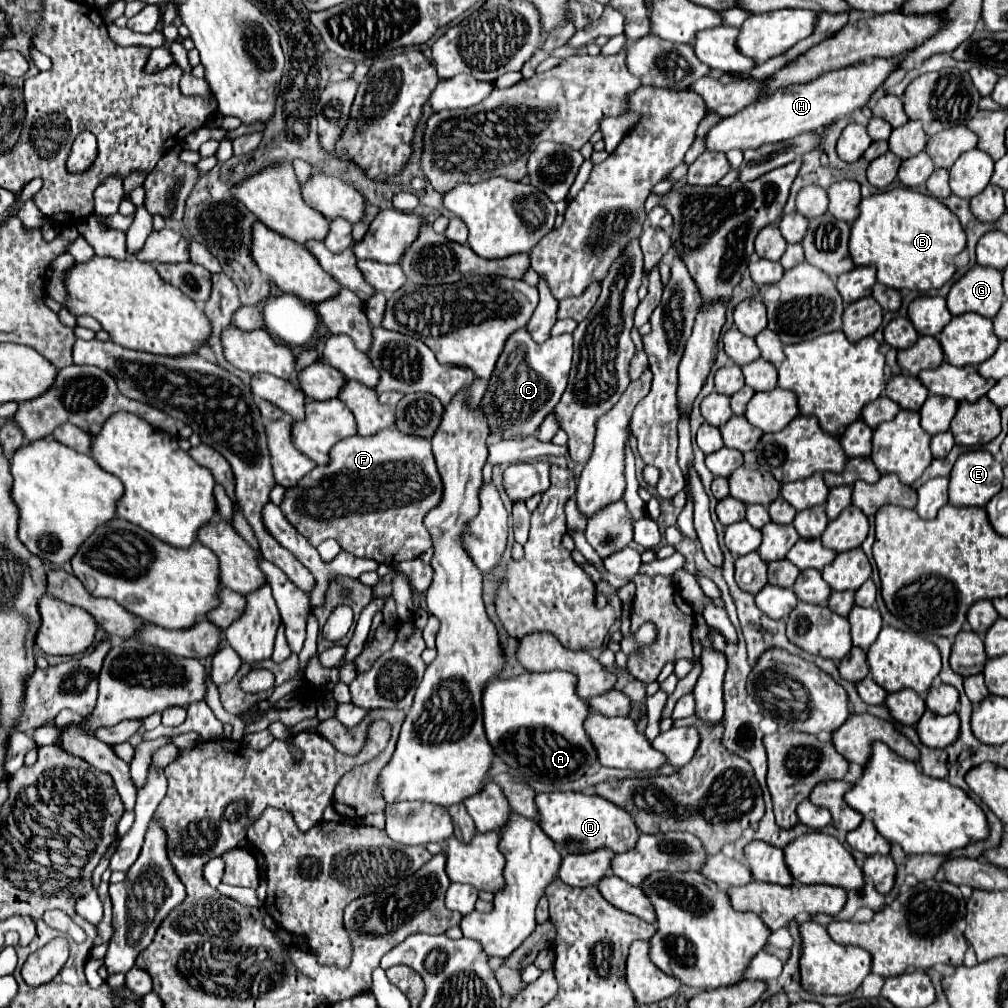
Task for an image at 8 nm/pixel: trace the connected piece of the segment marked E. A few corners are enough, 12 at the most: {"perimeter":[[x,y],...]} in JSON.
{"perimeter":[[990,452],[960,454],[950,504],[984,508],[1002,490]]}

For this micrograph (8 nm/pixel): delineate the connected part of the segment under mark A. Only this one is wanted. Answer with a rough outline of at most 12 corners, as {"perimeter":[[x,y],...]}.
{"perimeter":[[570,672],[492,680],[494,754],[560,786],[598,764]]}

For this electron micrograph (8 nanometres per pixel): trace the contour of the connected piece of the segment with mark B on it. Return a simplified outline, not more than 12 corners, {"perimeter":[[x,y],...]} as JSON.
{"perimeter":[[910,188],[860,202],[850,256],[896,290],[934,290],[966,234]]}

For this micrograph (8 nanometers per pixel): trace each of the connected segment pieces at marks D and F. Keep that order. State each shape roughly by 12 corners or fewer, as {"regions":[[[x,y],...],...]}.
{"regions":[[[538,794],[562,856],[632,850],[630,814],[596,794]],[[346,438],[286,520],[396,568],[432,548],[430,440]]]}

